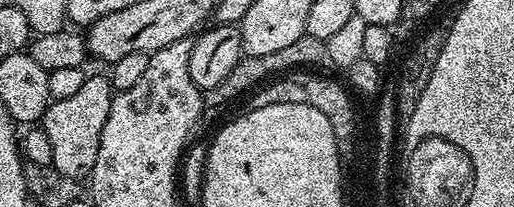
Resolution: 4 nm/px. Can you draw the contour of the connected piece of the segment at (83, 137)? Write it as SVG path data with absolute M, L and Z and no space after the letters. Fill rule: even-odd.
M89 75L76 95L58 101L50 100L45 110L43 127L53 148L52 168L59 175L85 179L92 174L95 158L99 155L99 139L103 139L103 126L107 124L107 115L111 115L114 96L113 82L108 76Z

